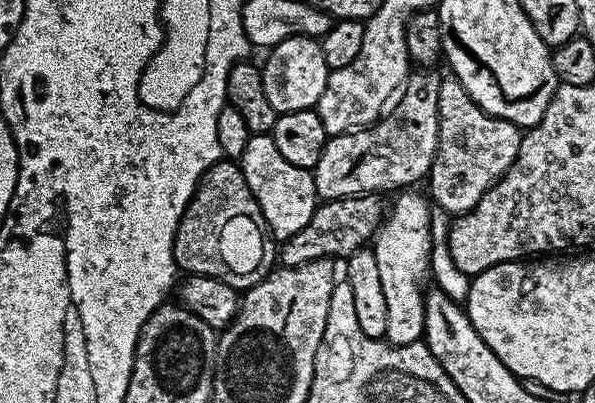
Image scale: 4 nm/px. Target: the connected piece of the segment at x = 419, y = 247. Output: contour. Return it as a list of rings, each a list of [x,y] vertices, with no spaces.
[[[402,191],[397,194],[398,197],[394,201],[394,206],[389,206],[388,212],[385,214],[381,227],[378,228],[377,234],[372,242],[372,248],[376,255],[376,264],[380,267],[380,283],[384,286],[384,300],[388,307],[388,327],[386,328],[385,340],[389,341],[391,345],[407,345],[413,341],[421,341],[424,337],[424,303],[426,298],[424,296],[424,288],[422,284],[428,281],[428,274],[430,273],[430,210],[432,208],[431,202],[425,196],[414,193],[418,191]]]

